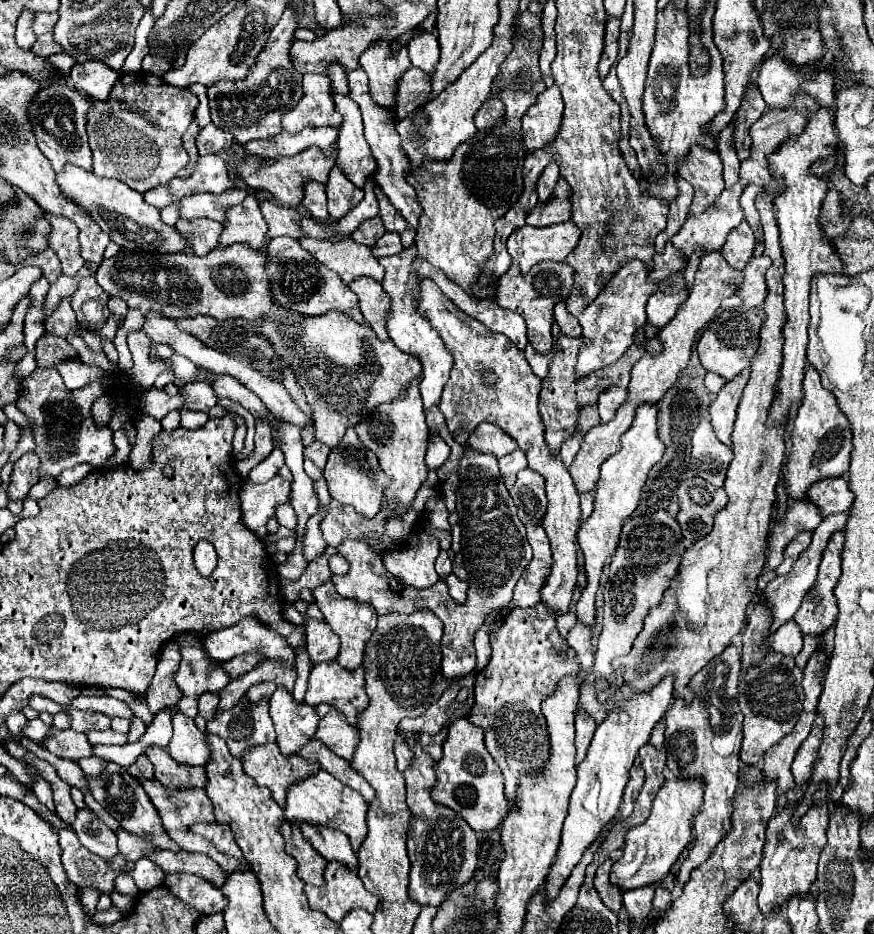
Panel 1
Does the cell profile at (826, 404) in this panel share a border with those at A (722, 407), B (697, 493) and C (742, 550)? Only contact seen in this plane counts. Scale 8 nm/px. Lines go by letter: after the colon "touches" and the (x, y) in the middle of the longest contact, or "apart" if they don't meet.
A: apart
B: apart
C: touches (783, 461)

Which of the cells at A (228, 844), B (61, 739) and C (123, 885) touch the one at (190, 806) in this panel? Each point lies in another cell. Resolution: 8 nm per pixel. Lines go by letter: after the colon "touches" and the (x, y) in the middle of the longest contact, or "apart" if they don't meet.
A: touches (211, 842)
B: apart
C: apart

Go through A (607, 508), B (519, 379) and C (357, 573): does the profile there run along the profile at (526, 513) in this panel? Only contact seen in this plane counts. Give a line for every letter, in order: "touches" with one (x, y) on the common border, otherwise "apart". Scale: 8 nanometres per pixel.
A: apart
B: touches (544, 488)
C: touches (516, 508)

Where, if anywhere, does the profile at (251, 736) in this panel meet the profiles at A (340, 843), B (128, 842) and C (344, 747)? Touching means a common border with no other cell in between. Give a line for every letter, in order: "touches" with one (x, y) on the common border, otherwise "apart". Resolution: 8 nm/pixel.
A: apart
B: apart
C: apart

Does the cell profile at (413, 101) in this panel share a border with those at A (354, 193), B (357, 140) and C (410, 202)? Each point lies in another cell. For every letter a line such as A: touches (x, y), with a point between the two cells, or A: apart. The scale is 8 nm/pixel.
A: apart
B: apart
C: touches (393, 115)

